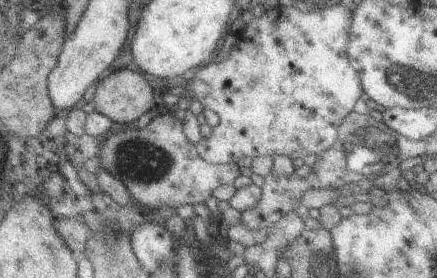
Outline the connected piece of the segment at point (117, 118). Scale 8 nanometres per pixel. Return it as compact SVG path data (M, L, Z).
M136 68L130 69L115 70L102 80L97 80L92 98L95 112L106 116L111 122L124 125L138 123L140 116L154 105L155 92L149 86L149 82L145 80L143 74L137 72Z

